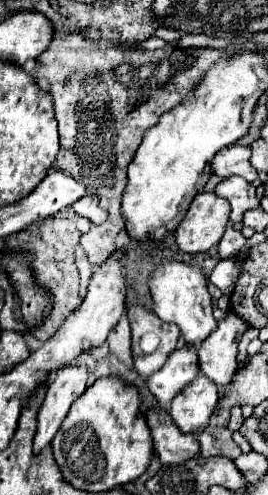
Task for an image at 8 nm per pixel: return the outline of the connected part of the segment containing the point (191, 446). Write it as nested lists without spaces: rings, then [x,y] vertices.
[[[146,411],[146,417],[154,439],[154,449],[164,465],[180,465],[200,453],[196,435],[180,433],[168,413]]]

